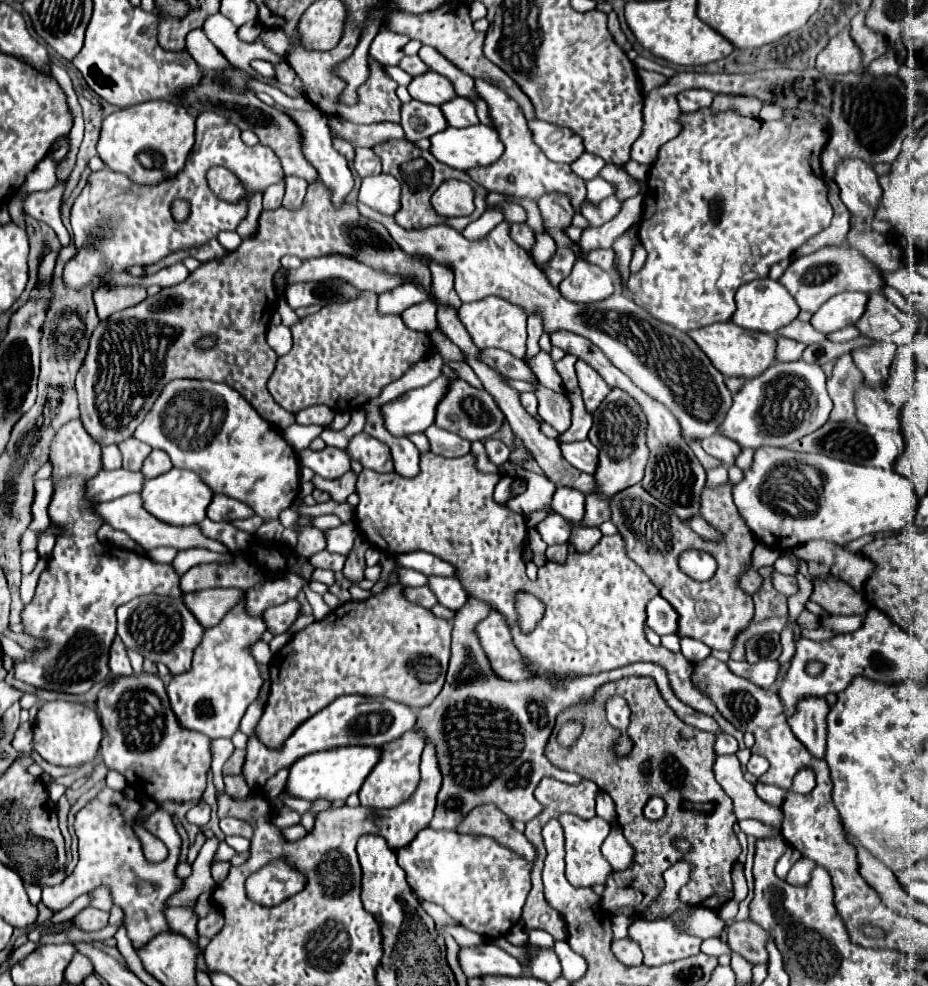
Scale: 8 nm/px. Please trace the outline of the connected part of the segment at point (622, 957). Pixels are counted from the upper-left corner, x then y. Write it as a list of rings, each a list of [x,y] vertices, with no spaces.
[[[615,940],[611,950],[617,956],[617,960],[625,966],[641,966],[643,964],[641,948],[637,948],[637,944],[633,944],[631,940]]]

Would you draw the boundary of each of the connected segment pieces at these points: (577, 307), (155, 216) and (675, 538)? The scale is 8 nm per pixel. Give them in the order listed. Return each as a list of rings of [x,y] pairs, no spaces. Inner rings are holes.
[[[361,202],[357,208],[365,218],[383,224],[403,252],[425,254],[439,264],[453,264],[455,292],[463,302],[501,296],[527,308],[529,314],[541,310],[545,316],[545,332],[571,330],[589,338],[637,388],[669,408],[681,424],[681,434],[687,440],[703,440],[719,432],[719,426],[731,408],[731,392],[725,386],[725,376],[709,364],[709,358],[701,354],[701,348],[697,348],[685,332],[653,318],[645,308],[633,304],[631,298],[615,292],[609,300],[597,304],[573,304],[565,300],[561,292],[549,284],[529,252],[511,240],[507,222],[501,222],[497,230],[491,230],[483,240],[469,242],[461,232],[449,226],[403,230],[395,224],[393,216],[379,214]]]
[[[201,112],[197,116],[197,140],[193,152],[187,158],[187,166],[171,180],[163,180],[157,186],[137,186],[127,176],[111,172],[109,168],[91,172],[83,192],[75,200],[70,213],[73,226],[75,256],[63,268],[63,282],[71,290],[83,290],[85,286],[113,286],[109,274],[121,274],[131,266],[151,266],[175,252],[185,252],[207,244],[223,230],[235,230],[247,216],[249,198],[257,192],[265,192],[271,184],[285,178],[279,158],[275,158],[269,146],[249,148],[241,140],[241,130],[231,124],[223,114]],[[211,166],[229,168],[245,186],[245,196],[237,204],[217,198],[207,186],[207,170]],[[175,198],[191,204],[191,216],[185,222],[177,222],[171,214]]]
[[[641,484],[629,486],[623,492],[617,492],[609,498],[611,508],[611,522],[617,526],[619,534],[623,536],[627,556],[645,570],[651,582],[659,588],[659,594],[675,608],[679,614],[679,638],[695,638],[711,646],[713,650],[727,650],[731,652],[735,646],[737,636],[751,624],[753,620],[753,598],[745,590],[739,588],[741,576],[751,568],[751,552],[757,544],[753,532],[741,520],[733,498],[731,498],[731,484],[723,484],[721,488],[705,486],[701,495],[700,515],[713,521],[714,527],[722,533],[720,539],[705,542],[697,536],[689,524],[681,522],[677,514],[655,500]],[[685,550],[703,550],[709,552],[717,560],[717,572],[707,582],[697,582],[687,576],[679,568],[679,558]]]

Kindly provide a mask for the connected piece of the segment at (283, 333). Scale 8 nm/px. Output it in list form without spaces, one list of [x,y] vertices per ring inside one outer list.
[[[271,324],[267,329],[267,344],[269,344],[279,356],[287,354],[293,345],[290,329],[282,324]]]

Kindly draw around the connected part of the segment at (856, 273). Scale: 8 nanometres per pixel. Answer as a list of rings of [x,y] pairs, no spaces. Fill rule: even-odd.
[[[847,244],[843,248],[821,248],[809,256],[801,256],[799,260],[791,262],[779,282],[787,288],[787,292],[797,300],[799,308],[815,314],[823,302],[831,296],[845,292],[845,290],[859,290],[859,292],[881,292],[883,280],[877,276],[877,266],[873,266],[861,252],[851,250]]]

